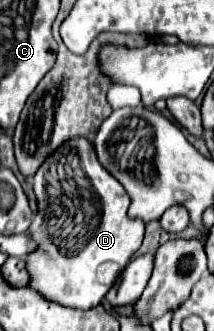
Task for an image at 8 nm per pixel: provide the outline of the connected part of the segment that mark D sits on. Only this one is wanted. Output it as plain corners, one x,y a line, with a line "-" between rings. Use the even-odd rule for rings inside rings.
69,140
63,144
33,176
37,212
29,226
29,238
37,248
25,258
29,288
61,306
91,310
101,304
113,282
103,284
97,278
101,264
113,262
121,270
139,250
145,224
129,220
129,196
101,164
87,140

